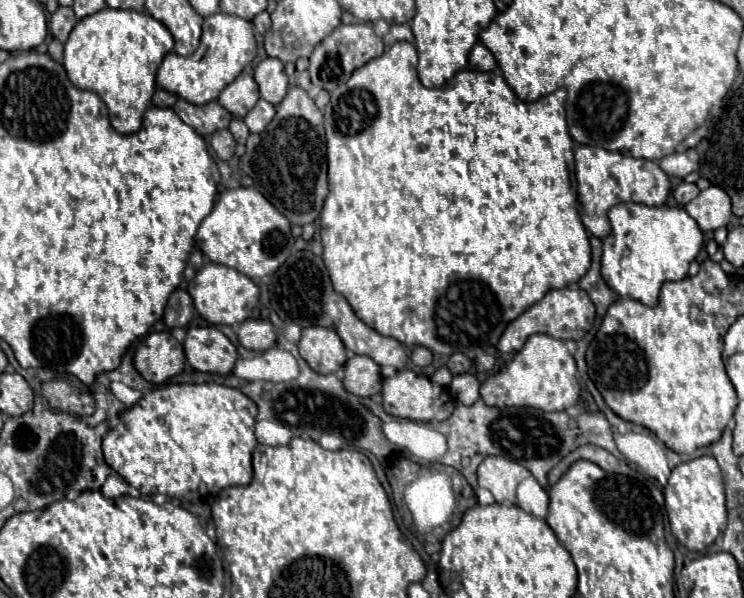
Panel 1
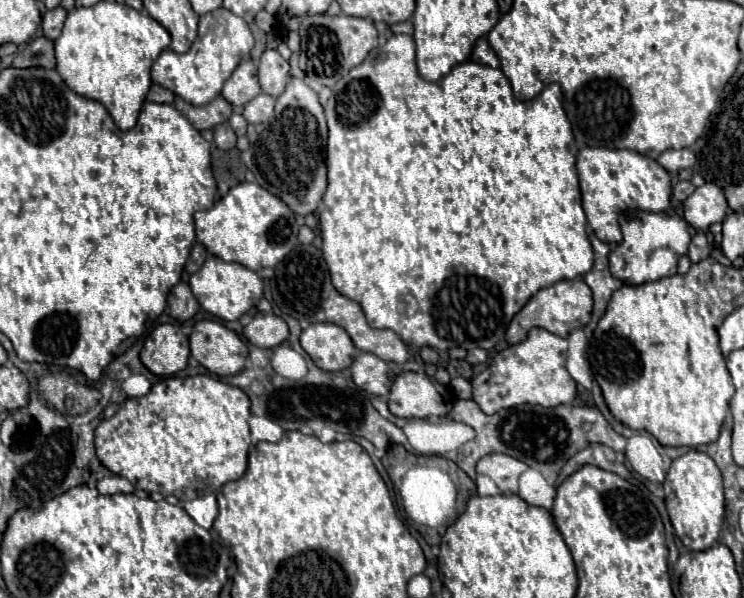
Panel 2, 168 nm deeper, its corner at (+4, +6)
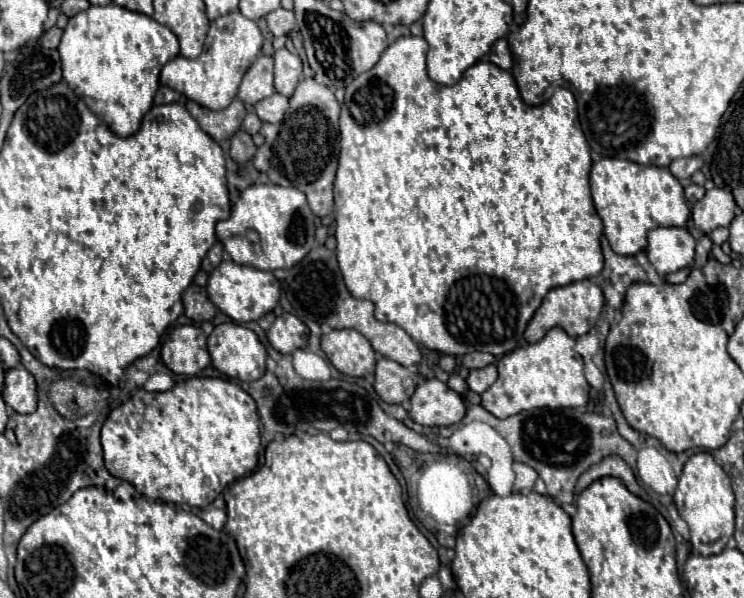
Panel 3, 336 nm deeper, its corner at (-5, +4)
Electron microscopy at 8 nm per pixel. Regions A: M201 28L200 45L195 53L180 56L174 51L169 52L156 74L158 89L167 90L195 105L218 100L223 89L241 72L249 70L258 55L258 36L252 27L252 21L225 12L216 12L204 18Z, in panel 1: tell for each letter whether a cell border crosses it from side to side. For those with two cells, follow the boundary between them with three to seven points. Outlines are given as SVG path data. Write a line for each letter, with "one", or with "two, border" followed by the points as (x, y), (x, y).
A: one

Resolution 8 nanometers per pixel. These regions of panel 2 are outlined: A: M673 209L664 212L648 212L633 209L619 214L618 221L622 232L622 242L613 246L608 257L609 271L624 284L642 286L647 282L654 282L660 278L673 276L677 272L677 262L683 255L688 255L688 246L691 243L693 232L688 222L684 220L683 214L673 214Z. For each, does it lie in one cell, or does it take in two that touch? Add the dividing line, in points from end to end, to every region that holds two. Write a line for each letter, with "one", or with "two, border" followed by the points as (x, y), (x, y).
A: one

